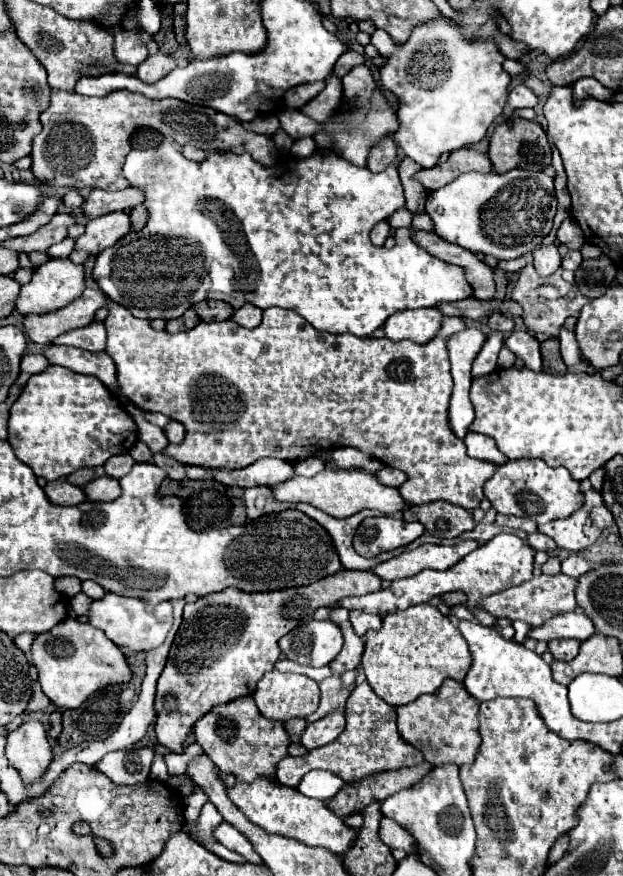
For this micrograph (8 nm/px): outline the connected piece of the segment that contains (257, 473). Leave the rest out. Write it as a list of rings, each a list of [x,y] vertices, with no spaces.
[[[260,458],[254,464],[238,470],[212,470],[214,478],[222,484],[232,484],[240,488],[248,486],[276,486],[278,482],[294,476],[294,468],[290,462],[280,458]]]

